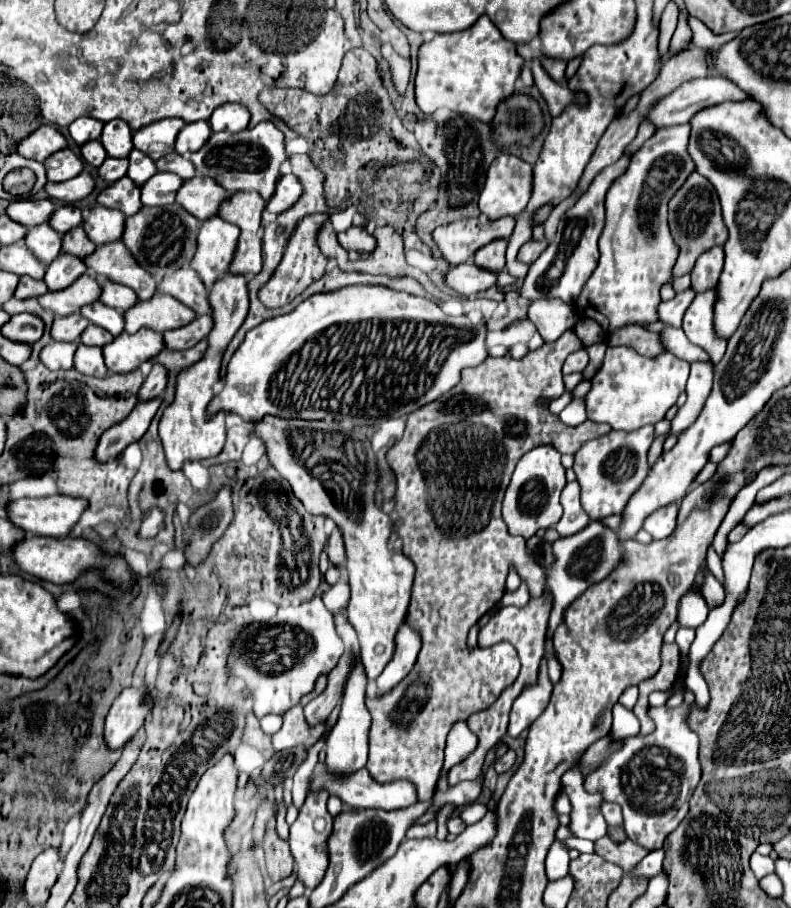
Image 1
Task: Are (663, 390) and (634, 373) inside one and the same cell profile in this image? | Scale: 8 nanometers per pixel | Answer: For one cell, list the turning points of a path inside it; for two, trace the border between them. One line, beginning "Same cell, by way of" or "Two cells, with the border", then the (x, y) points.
Same cell, by way of (649, 386)

